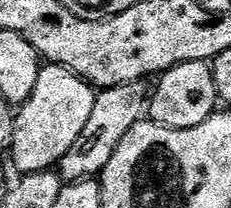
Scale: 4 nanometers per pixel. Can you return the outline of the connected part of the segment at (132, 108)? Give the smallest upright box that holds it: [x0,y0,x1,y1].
[59,84,147,182]

